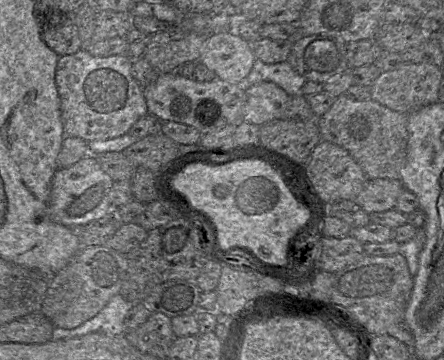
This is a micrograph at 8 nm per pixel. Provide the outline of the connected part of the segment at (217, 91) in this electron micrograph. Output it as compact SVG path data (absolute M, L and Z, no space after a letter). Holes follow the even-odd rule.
M160 73L157 80L143 87L148 114L161 122L176 122L195 128L200 134L217 131L228 125L237 125L243 121L243 106L246 101L246 87L214 79L209 82L197 82L178 73ZM203 101L214 101L219 109L219 118L209 126L199 123L197 107Z

